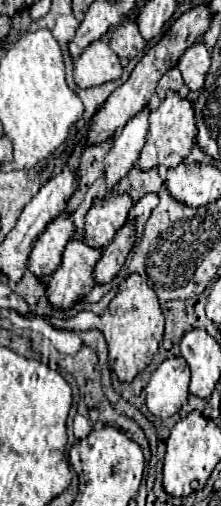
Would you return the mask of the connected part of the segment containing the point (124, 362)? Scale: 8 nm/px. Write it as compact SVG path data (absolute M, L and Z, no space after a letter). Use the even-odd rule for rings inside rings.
M132 273L124 281L118 295L110 301L108 309L98 319L92 319L92 313L84 311L80 315L74 315L72 319L64 319L64 321L50 319L50 321L60 329L70 329L70 331L100 329L108 343L108 363L120 381L132 381L140 371L146 369L146 365L152 361L154 353L158 351L158 343L162 341L162 333L164 333L164 313L160 309L158 297L138 273Z

